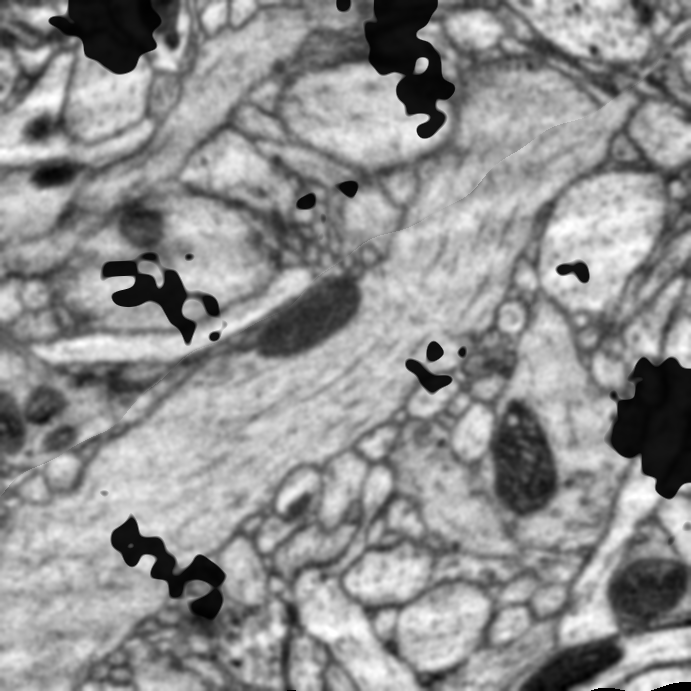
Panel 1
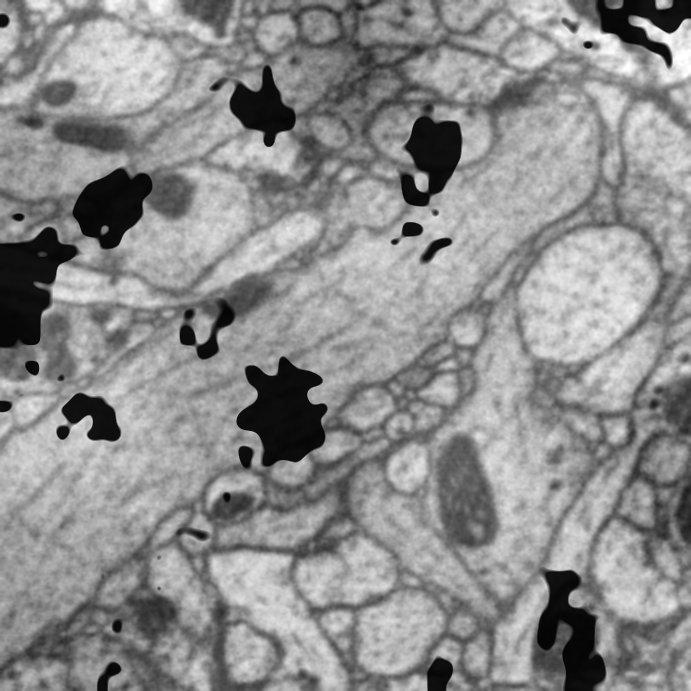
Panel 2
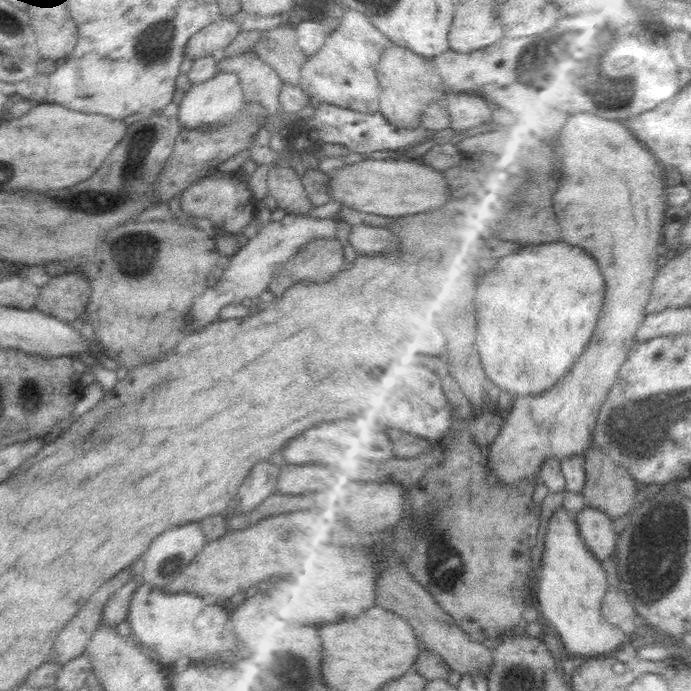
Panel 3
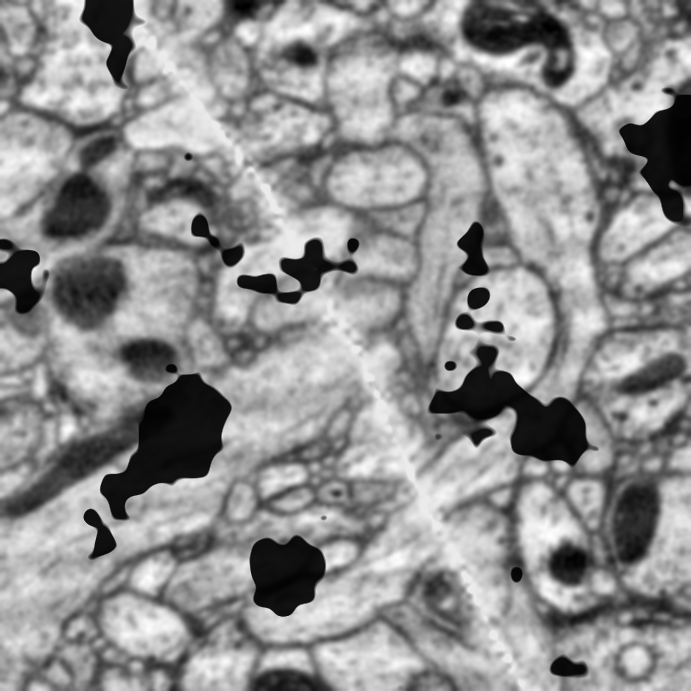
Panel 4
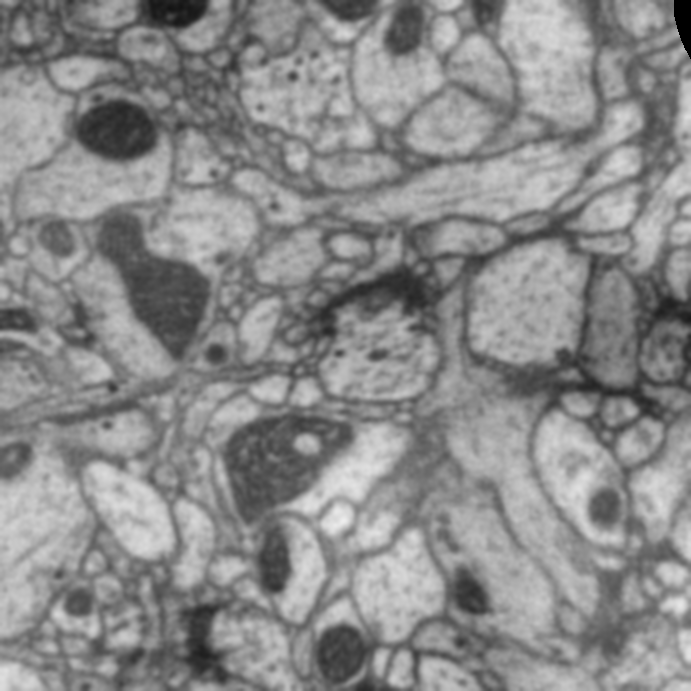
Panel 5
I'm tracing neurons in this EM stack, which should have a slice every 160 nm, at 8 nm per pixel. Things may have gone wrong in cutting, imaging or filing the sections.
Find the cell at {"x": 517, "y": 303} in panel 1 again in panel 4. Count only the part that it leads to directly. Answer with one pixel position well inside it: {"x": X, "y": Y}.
{"x": 382, "y": 357}

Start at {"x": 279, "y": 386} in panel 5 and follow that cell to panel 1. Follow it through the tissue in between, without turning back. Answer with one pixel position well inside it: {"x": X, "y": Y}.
{"x": 431, "y": 398}

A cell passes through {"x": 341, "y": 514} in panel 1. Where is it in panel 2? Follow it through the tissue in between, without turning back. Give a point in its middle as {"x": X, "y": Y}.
{"x": 292, "y": 469}

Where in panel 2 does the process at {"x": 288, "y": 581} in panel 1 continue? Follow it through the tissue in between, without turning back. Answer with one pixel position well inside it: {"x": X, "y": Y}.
{"x": 267, "y": 529}

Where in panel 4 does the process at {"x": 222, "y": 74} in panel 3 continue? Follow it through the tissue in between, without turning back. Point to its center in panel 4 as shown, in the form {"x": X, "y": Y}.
{"x": 175, "y": 124}

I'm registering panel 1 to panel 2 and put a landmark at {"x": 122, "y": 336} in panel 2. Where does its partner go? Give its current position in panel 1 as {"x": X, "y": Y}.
{"x": 112, "y": 402}

